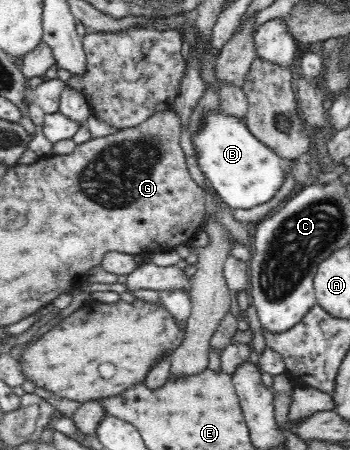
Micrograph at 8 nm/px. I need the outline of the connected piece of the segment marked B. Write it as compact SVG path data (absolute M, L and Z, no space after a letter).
M220 112L212 114L205 122L202 132L194 136L194 145L200 151L197 160L221 200L231 210L248 210L270 201L284 186L287 175L284 159L257 140L244 123L232 116Z

